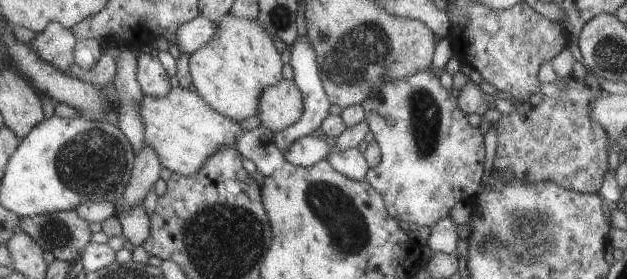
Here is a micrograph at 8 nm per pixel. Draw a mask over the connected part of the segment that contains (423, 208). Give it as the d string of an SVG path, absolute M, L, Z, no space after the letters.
M436 70L415 72L407 80L393 80L379 86L379 94L363 100L365 121L381 149L381 162L369 167L366 180L385 197L387 212L399 222L415 222L431 227L438 220L449 217L451 208L471 198L480 190L483 176L483 134L473 128L457 106L457 98L443 87Z

